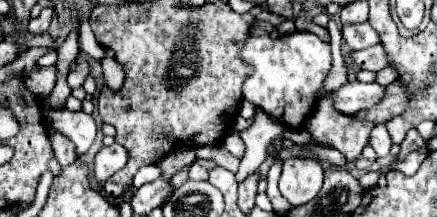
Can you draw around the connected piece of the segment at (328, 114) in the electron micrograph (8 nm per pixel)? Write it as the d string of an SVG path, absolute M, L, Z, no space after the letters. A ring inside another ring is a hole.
M328 92L308 122L308 132L314 140L332 144L340 150L348 162L354 162L362 148L368 144L368 136L376 124L372 120L358 120L348 114L342 114L334 108L332 92Z

